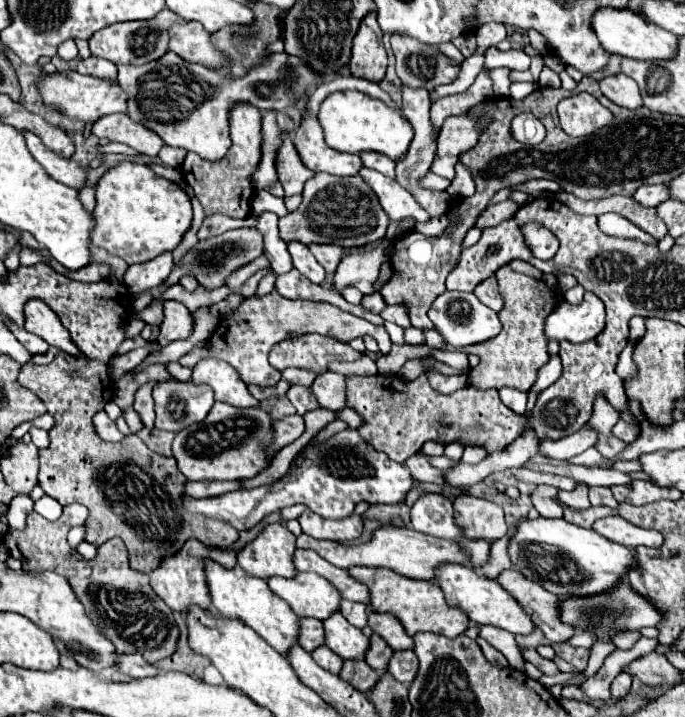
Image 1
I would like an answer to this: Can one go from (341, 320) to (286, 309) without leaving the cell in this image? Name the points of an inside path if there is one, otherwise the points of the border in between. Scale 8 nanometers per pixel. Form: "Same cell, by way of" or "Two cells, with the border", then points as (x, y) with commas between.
Same cell, by way of (313, 320)

